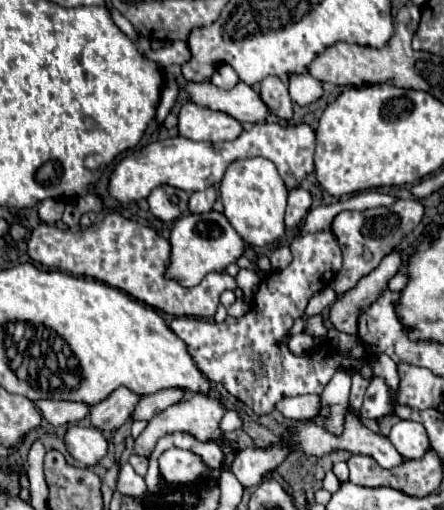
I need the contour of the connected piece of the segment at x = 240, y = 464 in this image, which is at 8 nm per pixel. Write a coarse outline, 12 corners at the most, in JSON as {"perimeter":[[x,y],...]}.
{"perimeter":[[244,449],[230,471],[244,489],[284,461],[288,449]]}

